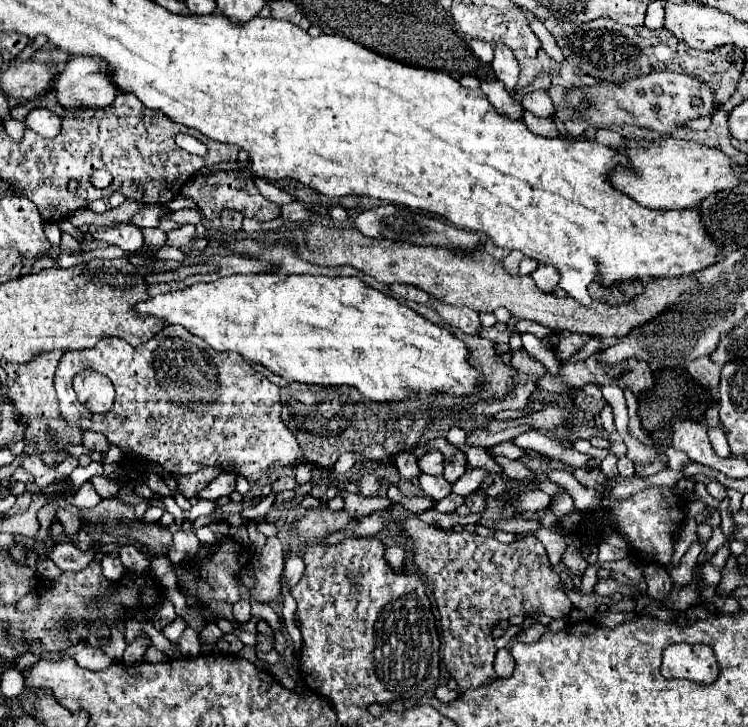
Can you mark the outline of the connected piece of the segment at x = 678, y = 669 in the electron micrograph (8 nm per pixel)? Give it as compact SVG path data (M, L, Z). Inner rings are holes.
M670 645L662 659L664 677L684 677L698 683L712 683L718 675L714 651L706 645Z

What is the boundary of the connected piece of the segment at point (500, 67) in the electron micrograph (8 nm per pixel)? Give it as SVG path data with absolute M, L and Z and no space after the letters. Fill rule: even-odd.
M494 43L494 61L492 61L492 69L496 73L496 77L506 85L508 91L514 91L516 83L518 83L518 61L514 57L514 53L502 43Z

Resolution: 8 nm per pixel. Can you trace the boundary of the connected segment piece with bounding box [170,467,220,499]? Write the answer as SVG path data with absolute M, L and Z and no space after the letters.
M202 467L200 471L190 473L190 475L170 475L170 477L176 479L178 491L180 491L186 499L192 499L192 497L198 497L198 493L200 493L210 481L214 481L216 475L220 475L220 471L216 473L215 467Z

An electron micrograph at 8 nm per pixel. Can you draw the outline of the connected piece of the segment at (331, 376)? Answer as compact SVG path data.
M230 275L214 283L194 283L182 291L156 295L134 305L140 317L156 317L166 325L182 325L204 339L220 353L240 353L286 381L310 385L352 385L366 399L398 401L410 391L444 391L448 395L472 393L482 381L480 373L468 363L466 345L448 329L442 329L394 297L368 287L358 277L324 275Z

